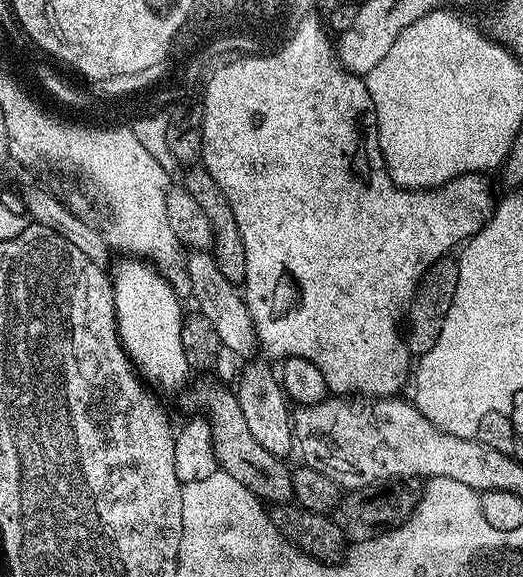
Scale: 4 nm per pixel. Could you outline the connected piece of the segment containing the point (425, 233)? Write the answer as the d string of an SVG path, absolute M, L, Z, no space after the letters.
M304 17L297 28L297 36L279 54L279 58L263 58L263 62L239 62L239 67L226 63L214 73L207 93L203 97L203 153L202 165L217 180L217 188L225 192L229 208L237 220L241 240L245 244L245 301L255 325L258 345L271 358L304 358L313 360L321 372L325 372L325 384L335 396L370 396L372 399L389 398L400 393L403 381L408 381L413 370L413 355L407 350L401 330L395 327L399 309L410 303L417 293L423 274L439 258L446 258L460 244L472 238L486 222L490 222L497 206L497 198L491 195L491 186L483 174L466 174L449 180L436 190L404 190L395 185L379 147L379 133L375 122L375 109L366 81L358 74L350 74L339 61L333 38L324 23Z

